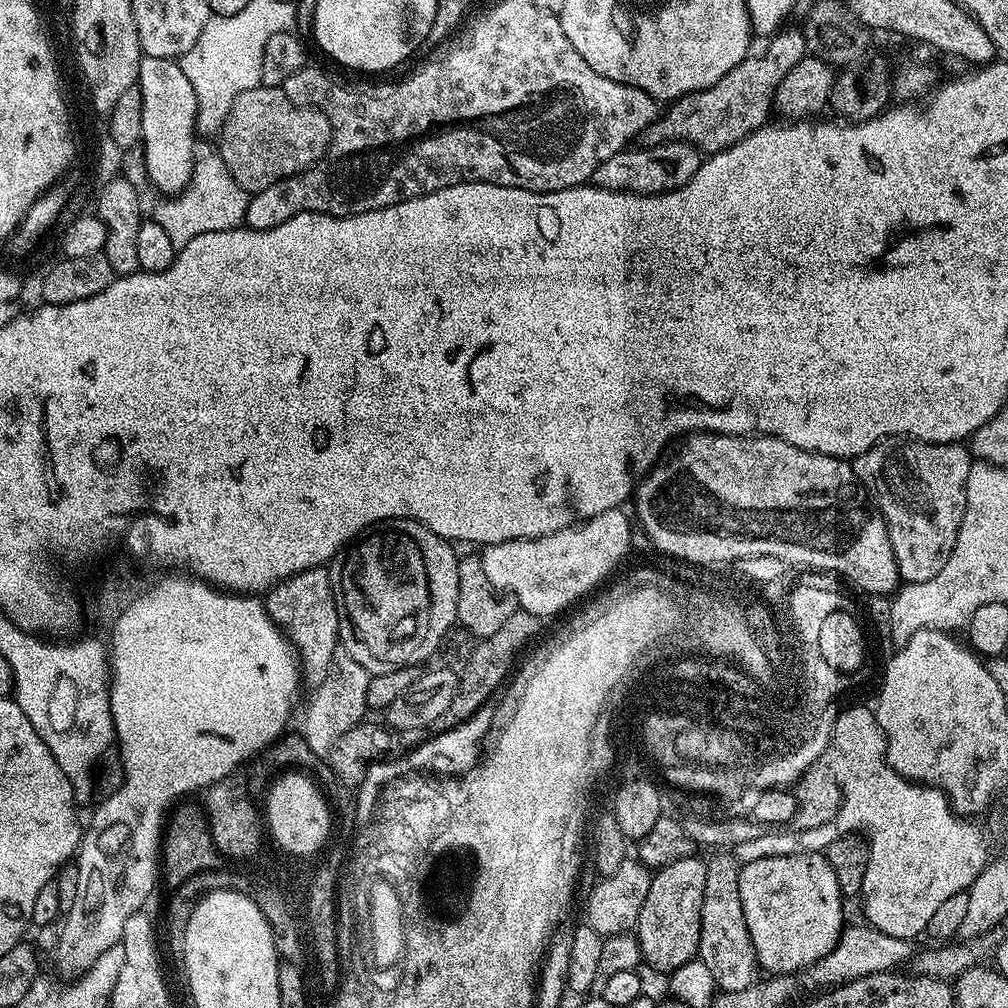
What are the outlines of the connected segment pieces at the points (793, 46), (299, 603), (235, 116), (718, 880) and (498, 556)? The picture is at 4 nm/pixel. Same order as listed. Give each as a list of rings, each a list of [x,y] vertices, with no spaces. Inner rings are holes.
[[[796,28],[777,31],[767,41],[768,49],[761,56],[749,55],[741,64],[734,66],[734,70],[714,82],[714,86],[703,88],[701,92],[690,92],[669,103],[666,111],[640,132],[639,143],[658,146],[682,140],[685,144],[696,145],[696,151],[701,154],[721,152],[734,146],[765,123],[764,103],[773,99],[780,77],[804,59],[804,40],[805,33]]]
[[[324,566],[308,568],[297,576],[283,580],[266,596],[268,615],[292,641],[302,665],[303,679],[307,683],[309,680],[312,686],[321,684],[328,667],[332,665],[338,651],[336,635],[340,632],[340,620],[342,624],[342,608],[334,591],[333,577],[332,580],[328,577],[328,570]]]
[[[259,86],[234,98],[218,133],[218,140],[218,155],[228,172],[245,192],[255,194],[316,164],[332,141],[332,127],[317,108],[290,102],[283,87]]]
[[[728,852],[707,857],[706,890],[704,891],[704,921],[700,923],[700,951],[698,959],[714,974],[714,982],[720,992],[746,990],[746,986],[755,984],[758,979],[758,961],[750,930],[746,926],[746,914],[742,910],[742,894],[738,890],[741,865]]]
[[[611,508],[549,536],[489,544],[479,558],[486,578],[496,589],[511,594],[514,600],[516,595],[515,603],[523,611],[547,618],[590,591],[627,554],[631,540],[627,514],[620,508]]]

